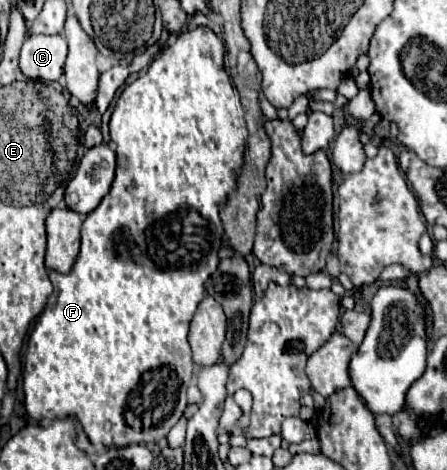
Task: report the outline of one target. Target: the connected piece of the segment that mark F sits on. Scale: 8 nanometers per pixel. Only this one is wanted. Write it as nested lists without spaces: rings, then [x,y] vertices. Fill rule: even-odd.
[[[197,27],[195,31],[185,31],[177,35],[173,43],[151,63],[145,75],[137,77],[135,83],[129,83],[113,109],[109,121],[109,134],[111,141],[117,145],[117,175],[113,181],[111,191],[101,199],[99,207],[91,211],[81,229],[81,253],[71,269],[71,273],[61,275],[57,271],[49,271],[49,279],[53,283],[53,293],[47,299],[47,305],[43,313],[39,315],[35,329],[29,337],[27,357],[25,357],[25,373],[23,373],[23,391],[25,391],[25,409],[35,419],[67,419],[75,417],[85,435],[93,445],[105,445],[105,447],[121,447],[127,443],[149,443],[163,439],[171,427],[179,421],[187,407],[185,391],[193,373],[193,361],[191,361],[191,347],[187,341],[189,335],[189,323],[197,311],[197,305],[203,299],[205,293],[205,279],[217,269],[219,263],[219,247],[223,237],[223,225],[219,219],[221,205],[227,197],[227,193],[233,193],[237,187],[237,179],[241,173],[243,163],[243,151],[245,151],[245,119],[243,109],[239,103],[237,89],[231,85],[231,77],[225,71],[223,65],[225,47],[221,39],[209,29],[209,27]]]

